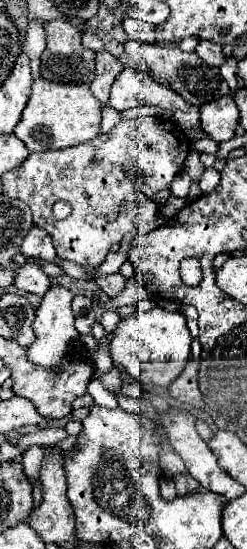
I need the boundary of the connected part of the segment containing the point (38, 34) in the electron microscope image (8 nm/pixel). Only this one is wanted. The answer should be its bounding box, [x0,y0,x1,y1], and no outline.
[25,20,45,80]

